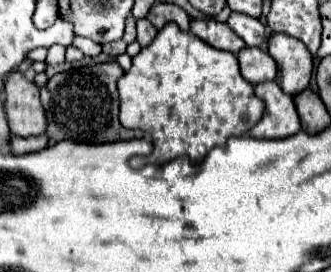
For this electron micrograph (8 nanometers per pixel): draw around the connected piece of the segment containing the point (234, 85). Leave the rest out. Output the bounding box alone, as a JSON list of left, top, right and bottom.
[118,23,264,165]

